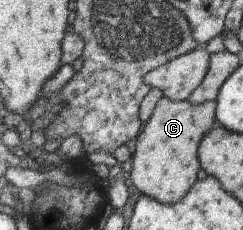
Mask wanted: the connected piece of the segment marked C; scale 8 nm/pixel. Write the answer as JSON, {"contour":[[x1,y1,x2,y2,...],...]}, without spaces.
{"contour":[[163,96,158,101,151,119,146,125,143,125,137,141,132,173,134,187,140,191,140,195,158,199,163,205,175,205,184,200,198,180,198,171,202,169,198,155,199,146,216,124,215,101,206,101,204,104,195,105,189,100,174,102]]}

